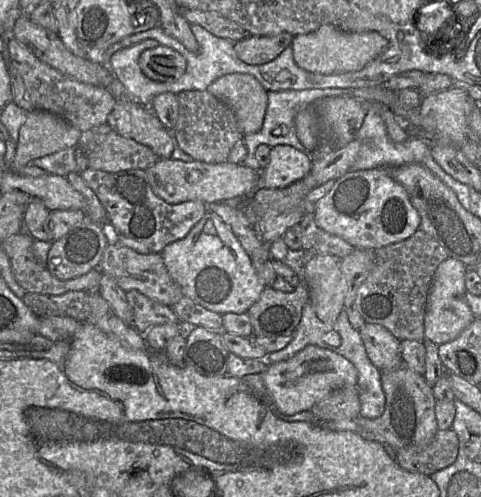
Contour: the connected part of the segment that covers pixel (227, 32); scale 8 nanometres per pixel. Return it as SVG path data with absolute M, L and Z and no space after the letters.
M180 8L180 12L190 25L199 25L217 37L237 42L248 36L240 25L216 12L186 8Z

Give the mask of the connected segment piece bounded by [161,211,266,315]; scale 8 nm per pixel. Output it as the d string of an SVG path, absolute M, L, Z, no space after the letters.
M207 211L184 238L168 244L161 254L184 296L221 315L248 312L266 287L232 229L211 211Z

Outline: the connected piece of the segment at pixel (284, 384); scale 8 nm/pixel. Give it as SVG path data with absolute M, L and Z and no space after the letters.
M308 345L288 360L268 364L262 373L267 396L274 409L283 415L309 411L332 391L357 384L358 371L343 356L326 348Z

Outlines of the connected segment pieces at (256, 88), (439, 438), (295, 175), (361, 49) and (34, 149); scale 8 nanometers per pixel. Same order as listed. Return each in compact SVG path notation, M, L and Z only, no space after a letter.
M241 73L223 75L206 91L233 109L244 136L262 128L268 95L253 76Z
M453 429L438 430L432 441L424 447L410 447L396 450L398 465L409 472L430 476L451 465L458 454L458 437Z
M289 145L271 148L269 162L262 171L262 186L285 188L303 179L311 170L311 157Z
M332 25L293 37L290 47L295 63L302 69L322 75L358 71L375 59L388 47L388 40L374 31L346 33Z
M32 109L19 130L12 171L19 171L37 158L78 146L81 131L64 118Z

